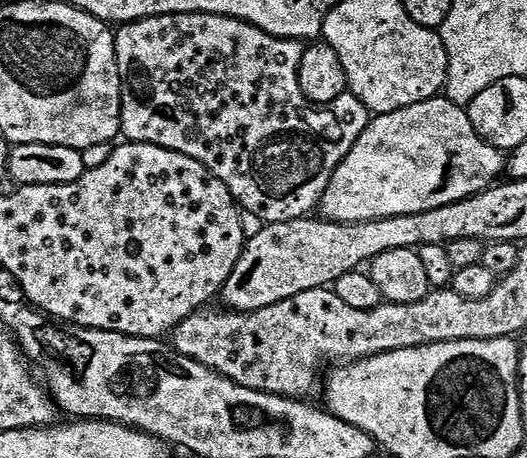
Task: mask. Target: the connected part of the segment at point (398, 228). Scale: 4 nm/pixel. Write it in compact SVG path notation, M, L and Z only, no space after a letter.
M454 204L411 216L393 216L387 220L364 220L360 224L331 222L325 218L317 218L318 220L301 218L259 227L259 232L255 236L253 233L247 239L246 249L242 251L242 256L236 262L228 282L222 287L220 300L226 303L227 309L236 312L264 310L276 302L284 302L286 298L292 298L293 295L304 294L304 290L314 290L316 287L324 286L326 282L338 280L342 275L361 269L375 256L384 254L388 250L417 249L422 246L418 244L446 244L449 240L462 242L462 230L460 230L460 224L452 222L452 210L454 210Z

